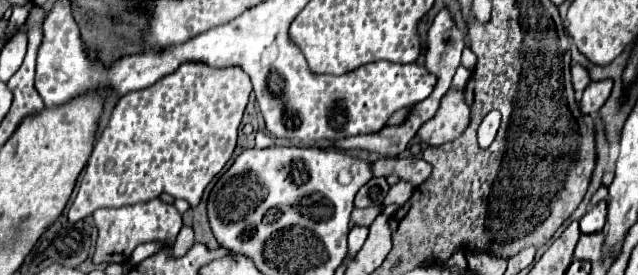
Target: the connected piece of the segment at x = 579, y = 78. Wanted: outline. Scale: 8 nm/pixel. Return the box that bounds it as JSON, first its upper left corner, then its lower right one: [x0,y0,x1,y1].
[570,64,590,96]

